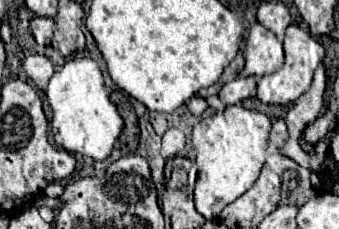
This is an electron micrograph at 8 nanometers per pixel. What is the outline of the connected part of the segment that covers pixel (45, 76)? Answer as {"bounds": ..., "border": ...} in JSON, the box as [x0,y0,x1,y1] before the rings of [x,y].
{"bounds":[23,53,55,89],"border":[[[31,53],[31,55],[23,57],[23,69],[35,81],[35,85],[39,89],[45,89],[45,85],[49,83],[49,77],[55,71],[51,61],[45,55],[37,55],[37,53]]]}

